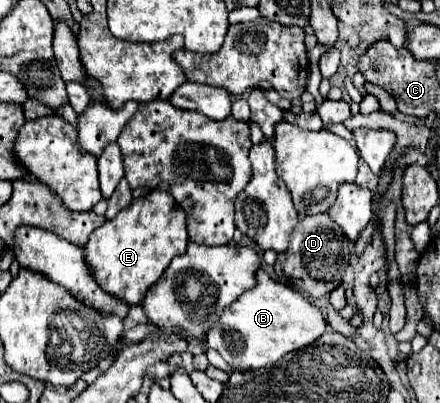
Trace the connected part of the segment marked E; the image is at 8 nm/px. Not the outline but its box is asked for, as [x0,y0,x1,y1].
[85,183,187,305]

